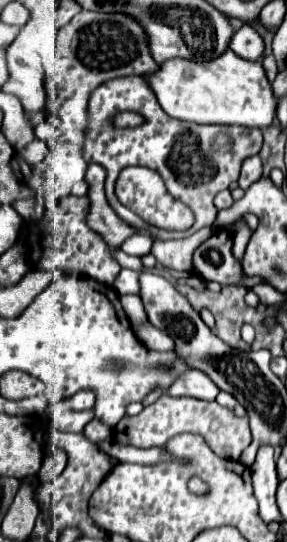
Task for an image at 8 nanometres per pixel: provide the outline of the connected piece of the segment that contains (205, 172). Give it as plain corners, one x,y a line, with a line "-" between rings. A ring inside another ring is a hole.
120,77
106,81
96,87
88,99
88,133
84,133
84,159
90,163
98,163
106,169
106,199
114,213
136,229
146,229
156,239
184,239
196,233
202,227
214,223
218,209
214,207
214,195
222,189
228,189
230,183
238,181
240,165
248,155
258,155
262,149
262,131
260,129
240,129
240,125
196,125
190,121
180,121
168,117
158,105
152,89
148,87
144,77
-
120,111
136,111
146,117
146,123
134,129
116,129
110,119
-
220,131
234,137
234,147
228,153
214,153
212,139
-
140,165
152,171
158,171
164,179
168,193
186,203
194,215
196,223
188,231
164,231
144,223
136,213
124,207
114,195
114,183
118,173
124,167

